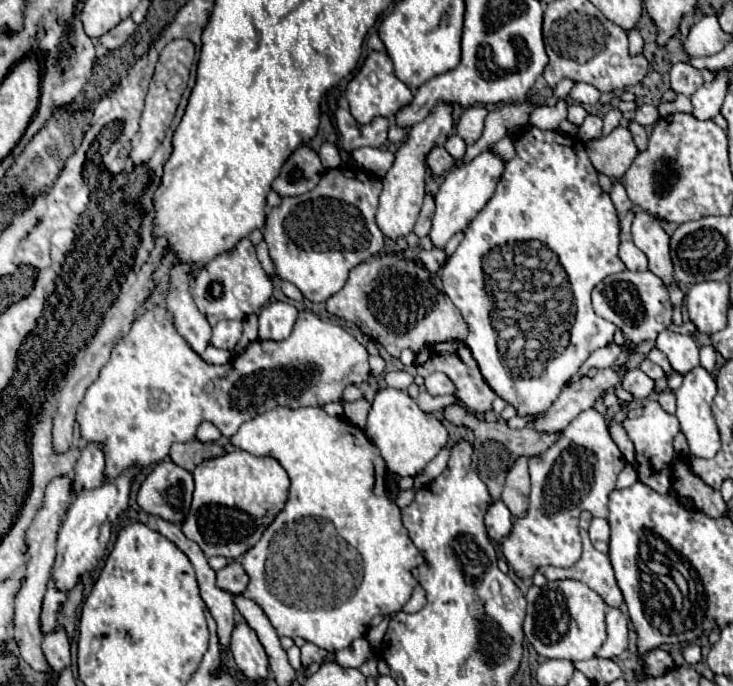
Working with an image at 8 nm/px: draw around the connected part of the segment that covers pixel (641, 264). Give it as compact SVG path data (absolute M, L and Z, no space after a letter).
M621 242L619 256L629 270L647 270L647 256L633 242Z

